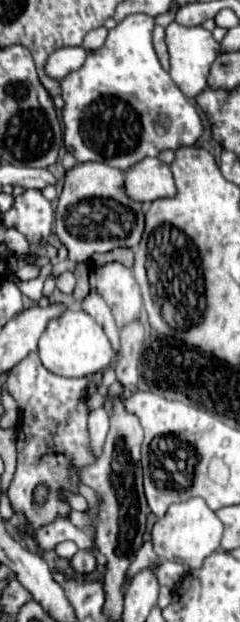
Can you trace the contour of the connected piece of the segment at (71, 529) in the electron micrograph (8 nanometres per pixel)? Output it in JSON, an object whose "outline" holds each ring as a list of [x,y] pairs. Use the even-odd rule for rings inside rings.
{"outline":[[[59,516],[55,522],[33,531],[32,536],[39,542],[41,550],[51,550],[63,540],[73,540],[79,548],[91,548],[91,540],[85,532],[79,532],[67,518]]]}

